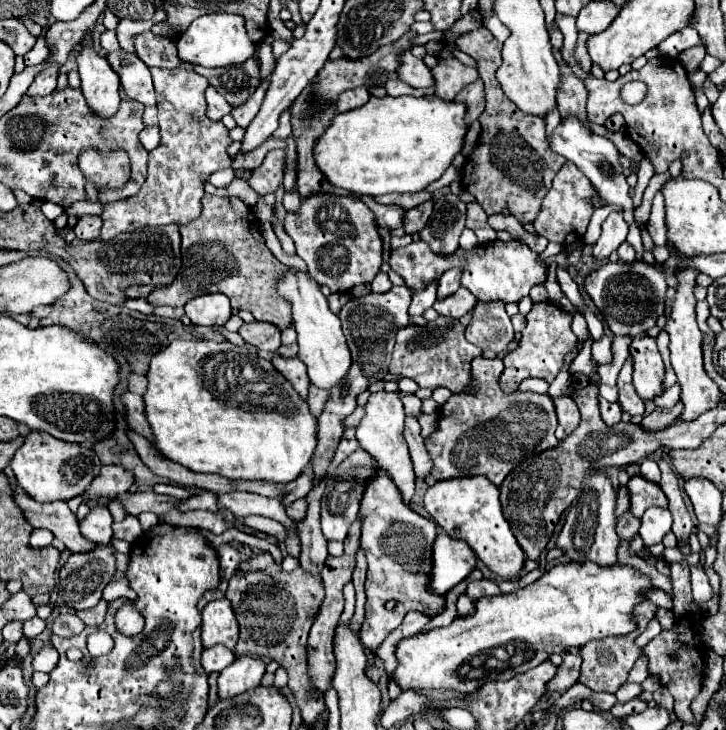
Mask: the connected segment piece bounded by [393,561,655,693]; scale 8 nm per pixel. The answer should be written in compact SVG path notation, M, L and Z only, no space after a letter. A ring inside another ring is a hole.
M591 561L559 563L517 593L475 601L477 611L471 617L457 617L449 627L403 639L397 645L399 665L393 679L403 691L423 687L455 693L471 693L487 681L507 681L553 653L561 655L593 639L635 631L633 607L645 601L651 589L655 587L647 575L621 563L609 567Z

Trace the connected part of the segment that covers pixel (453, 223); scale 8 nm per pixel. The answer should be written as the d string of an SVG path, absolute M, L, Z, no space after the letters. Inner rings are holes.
M449 193L435 201L433 213L419 233L419 239L425 241L433 253L443 257L453 255L459 249L459 235L465 229L467 205L457 199L457 195Z

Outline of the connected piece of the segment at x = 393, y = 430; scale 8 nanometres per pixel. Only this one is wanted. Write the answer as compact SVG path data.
M387 391L373 393L365 405L365 415L361 423L357 425L357 441L391 475L393 483L399 487L403 495L403 501L409 503L415 493L415 473L413 473L409 451L407 451L407 443L403 437L403 419L405 419L405 411L397 393L387 393Z

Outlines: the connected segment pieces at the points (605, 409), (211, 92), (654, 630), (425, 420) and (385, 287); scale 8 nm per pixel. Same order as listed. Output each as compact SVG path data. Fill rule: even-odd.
M601 399L601 417L607 425L615 425L621 419L621 407L617 403L609 403Z
M209 87L207 89L207 117L211 119L211 121L219 121L223 115L227 115L227 113L231 113L231 105L225 101L225 97L223 95L219 95L213 87Z
M651 619L649 621L649 625L647 625L647 629L637 637L637 645L643 649L651 639L655 639L659 633L663 631L663 627L661 627L661 623L657 621L657 619Z
M421 415L419 425L421 425L421 435L429 437L437 429L437 415Z
M377 273L377 277L371 281L371 289L373 289L375 293L385 293L385 291L389 291L391 287L393 287L393 285L391 285L387 273Z

